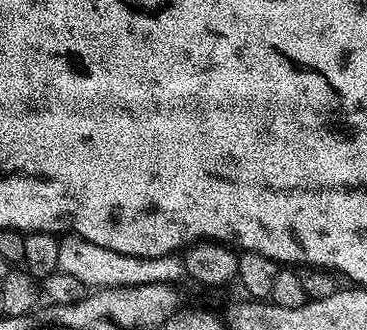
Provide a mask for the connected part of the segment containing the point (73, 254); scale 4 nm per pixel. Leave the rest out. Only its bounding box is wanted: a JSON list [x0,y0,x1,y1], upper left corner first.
[59,235,183,287]

